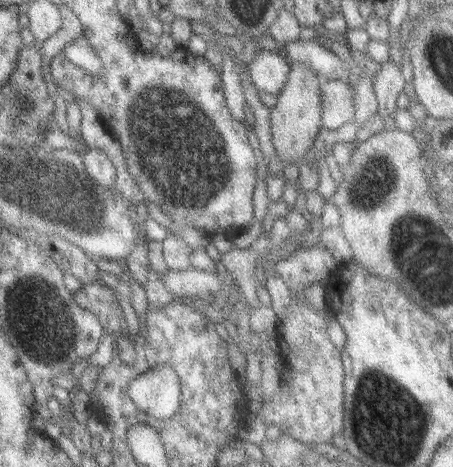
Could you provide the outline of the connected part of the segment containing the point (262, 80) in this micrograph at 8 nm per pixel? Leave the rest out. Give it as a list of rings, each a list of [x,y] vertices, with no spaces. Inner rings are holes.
[[[278,49],[257,52],[257,55],[246,63],[246,67],[248,78],[260,95],[277,96],[287,78],[290,64]]]

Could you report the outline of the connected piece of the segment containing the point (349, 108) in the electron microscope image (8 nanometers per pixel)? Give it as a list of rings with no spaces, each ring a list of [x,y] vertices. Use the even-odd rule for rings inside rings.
[[[339,79],[320,80],[318,93],[321,105],[320,129],[335,131],[339,126],[350,126],[354,120],[354,102],[349,85]]]

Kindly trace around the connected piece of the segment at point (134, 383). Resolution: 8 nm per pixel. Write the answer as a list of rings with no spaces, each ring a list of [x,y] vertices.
[[[157,365],[129,382],[127,397],[139,413],[167,421],[179,407],[177,376],[169,366]]]

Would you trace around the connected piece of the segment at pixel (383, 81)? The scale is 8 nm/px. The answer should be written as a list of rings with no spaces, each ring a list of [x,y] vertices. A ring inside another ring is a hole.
[[[391,60],[381,62],[380,65],[381,68],[372,78],[372,89],[376,100],[377,116],[384,121],[391,116],[391,112],[397,110],[395,102],[402,92],[405,81],[403,81],[400,67]]]

